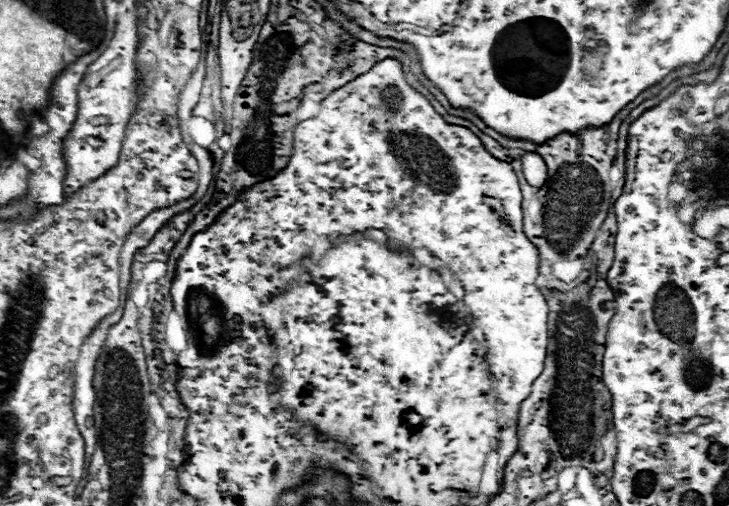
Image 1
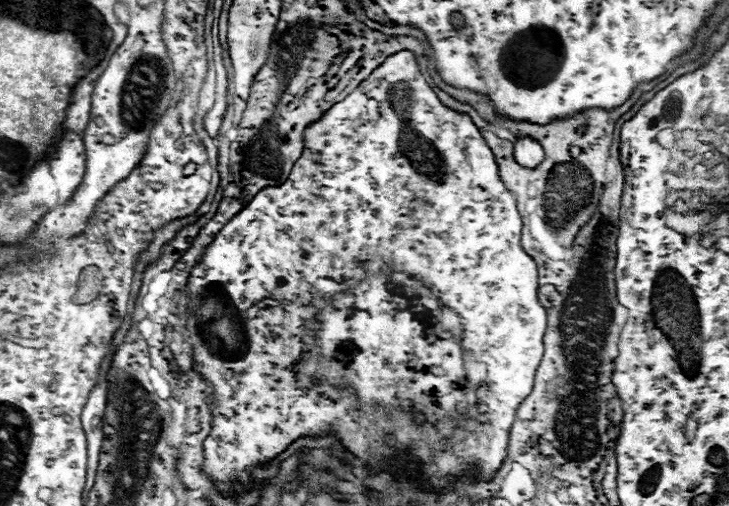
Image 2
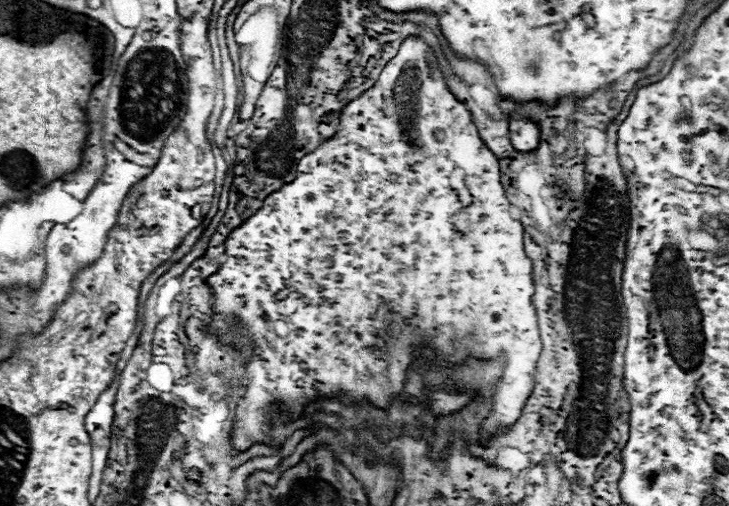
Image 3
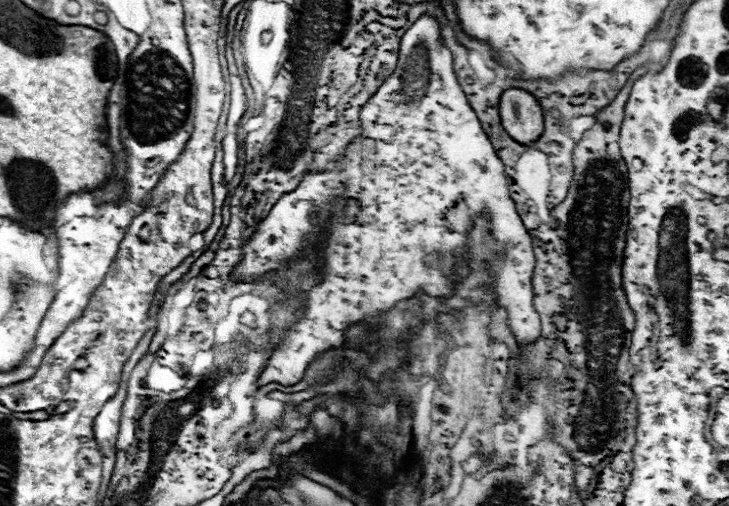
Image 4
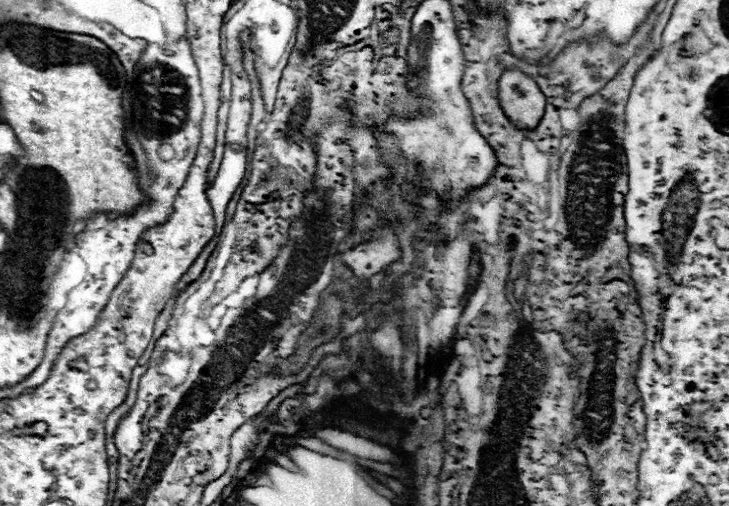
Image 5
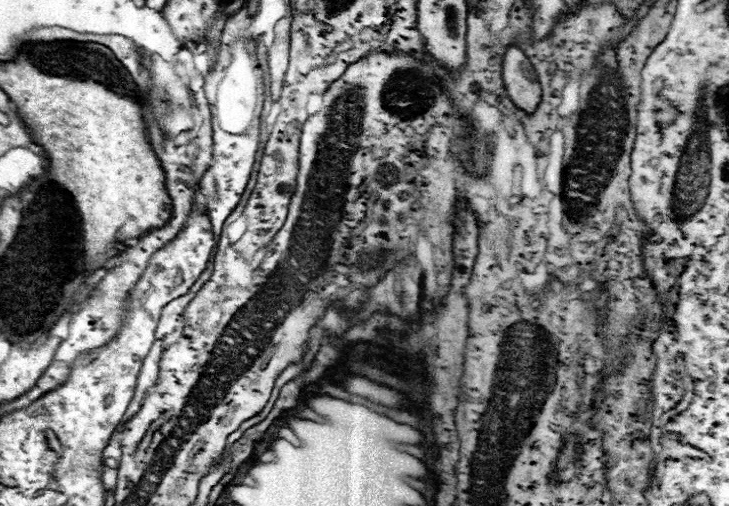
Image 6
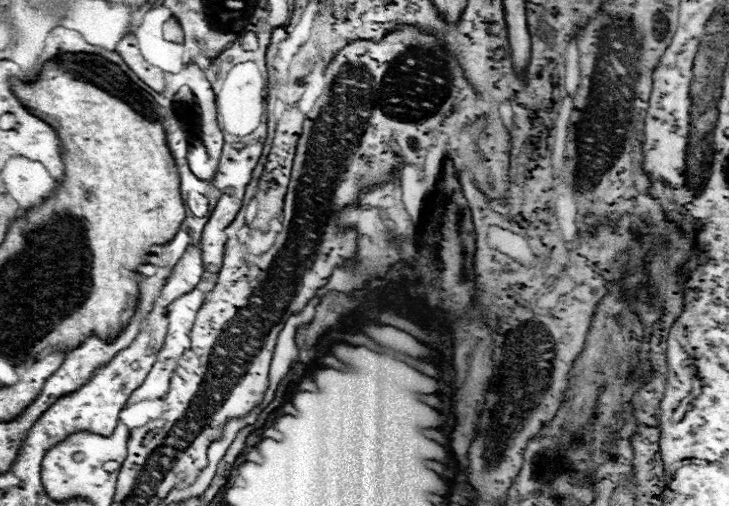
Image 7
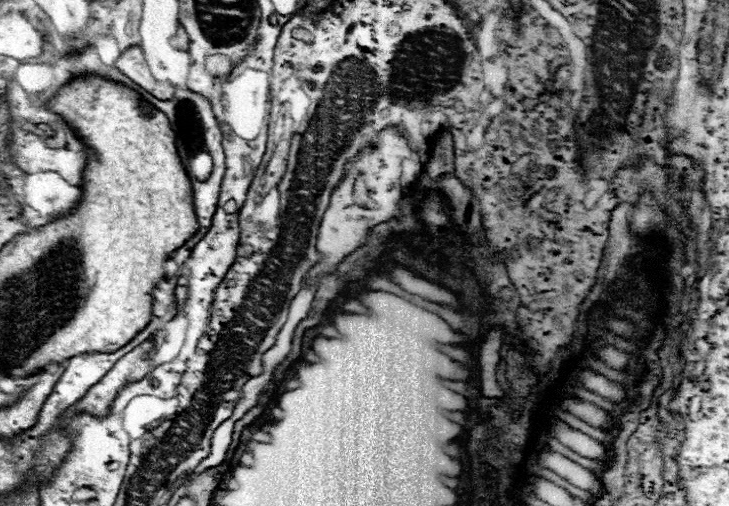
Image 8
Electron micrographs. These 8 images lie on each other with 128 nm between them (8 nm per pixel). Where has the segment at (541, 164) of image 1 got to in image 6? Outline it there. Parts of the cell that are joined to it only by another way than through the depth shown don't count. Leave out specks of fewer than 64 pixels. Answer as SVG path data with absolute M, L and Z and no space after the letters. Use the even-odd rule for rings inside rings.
M514 44L508 46L504 54L504 66L502 66L502 78L506 86L508 98L524 112L532 114L536 106L540 104L542 90L538 86L534 68L528 60L528 56Z

